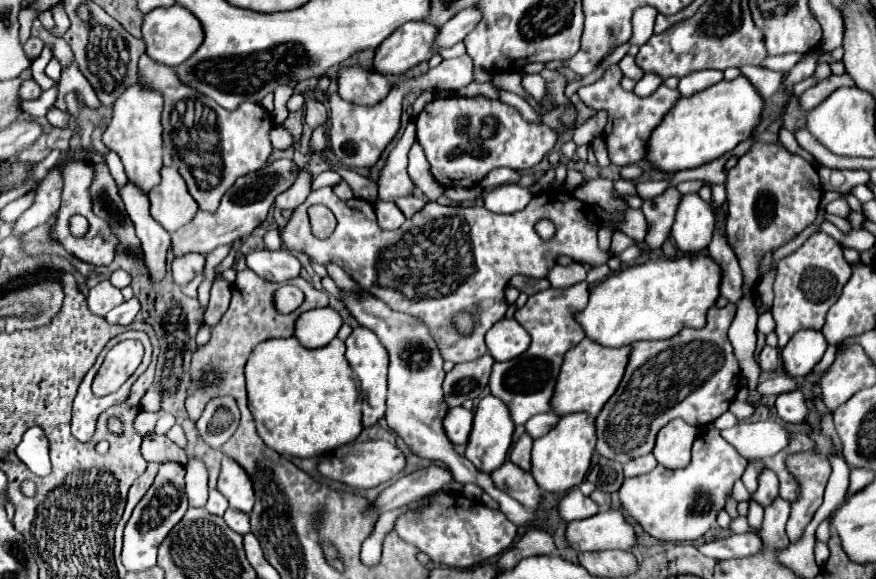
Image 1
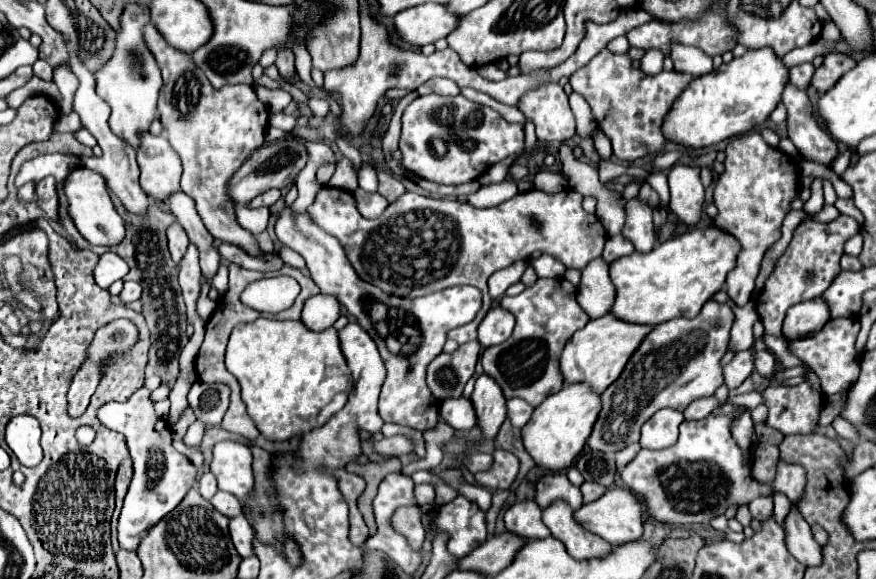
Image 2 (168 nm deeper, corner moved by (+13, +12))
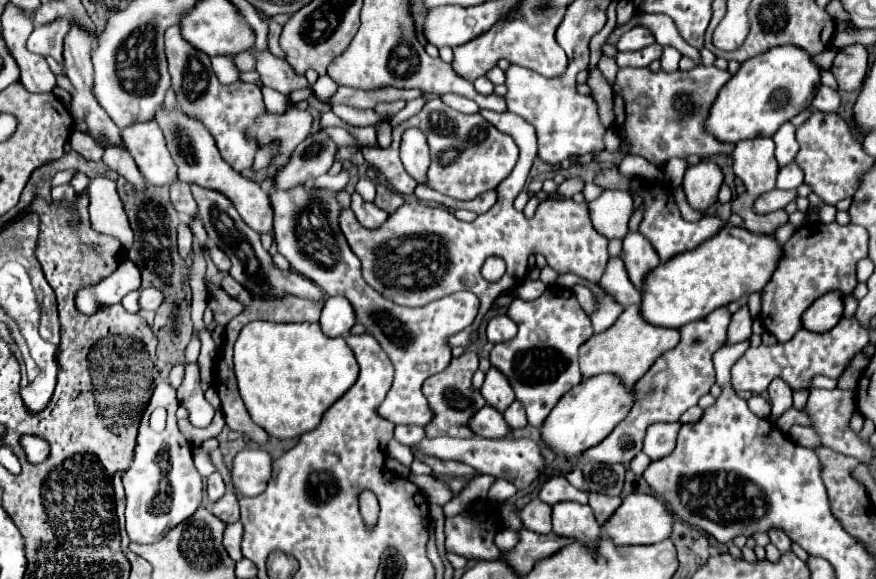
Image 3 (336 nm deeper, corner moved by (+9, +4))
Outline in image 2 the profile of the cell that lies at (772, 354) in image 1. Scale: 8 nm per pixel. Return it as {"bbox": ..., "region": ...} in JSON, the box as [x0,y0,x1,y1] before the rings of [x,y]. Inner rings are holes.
{"bbox":[755,351,775,377],"region":[[[757,351],[755,353],[755,369],[765,377],[773,377],[775,375],[775,357],[769,351]]]}

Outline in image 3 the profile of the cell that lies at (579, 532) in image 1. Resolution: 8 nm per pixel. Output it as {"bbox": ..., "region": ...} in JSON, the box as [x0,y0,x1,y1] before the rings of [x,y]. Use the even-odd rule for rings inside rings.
{"bbox":[603,493,675,545],"region":[[[631,493],[629,497],[623,499],[621,507],[603,525],[603,529],[613,539],[615,545],[649,545],[649,543],[653,545],[653,543],[669,539],[673,531],[673,523],[675,523],[675,517],[661,499],[657,499],[655,495]]]}

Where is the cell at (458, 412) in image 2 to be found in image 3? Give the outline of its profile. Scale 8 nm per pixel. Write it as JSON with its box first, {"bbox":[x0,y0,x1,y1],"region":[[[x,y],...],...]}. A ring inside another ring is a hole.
{"bbox":[471,405,511,437],"region":[[[485,405],[483,409],[479,409],[473,419],[471,419],[471,429],[481,435],[481,437],[505,437],[511,429],[507,425],[507,421],[503,419],[503,413],[493,409],[491,405]]]}

